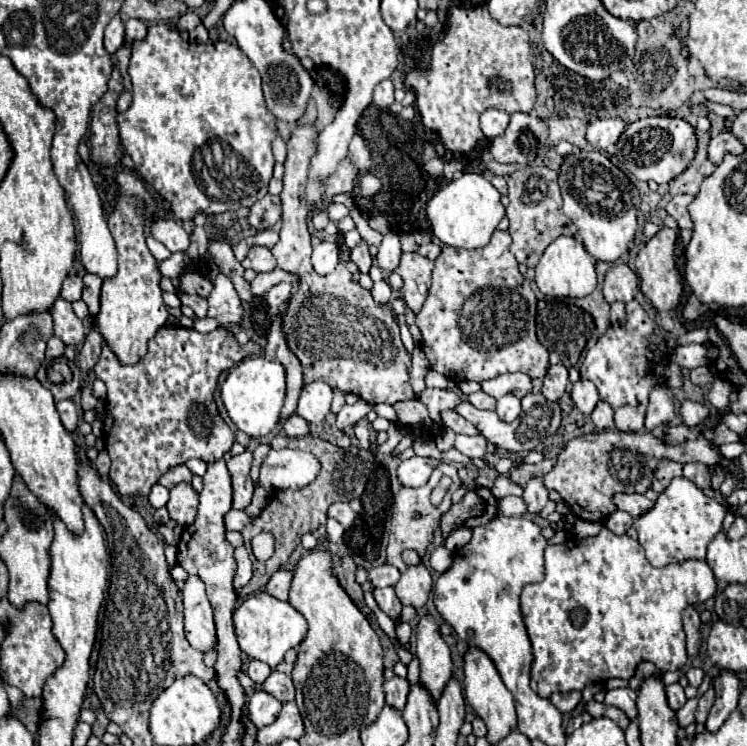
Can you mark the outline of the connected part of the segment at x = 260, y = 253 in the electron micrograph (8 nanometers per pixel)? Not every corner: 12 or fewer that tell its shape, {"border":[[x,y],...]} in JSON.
{"border":[[252,245],[244,267],[266,273],[276,267],[270,249]]}

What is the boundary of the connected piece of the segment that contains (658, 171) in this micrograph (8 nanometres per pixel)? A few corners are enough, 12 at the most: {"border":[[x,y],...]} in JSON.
{"border":[[682,119],[628,125],[618,161],[660,185],[694,161],[696,133]]}

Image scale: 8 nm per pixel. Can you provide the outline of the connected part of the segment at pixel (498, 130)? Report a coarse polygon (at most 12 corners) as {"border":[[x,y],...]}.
{"border":[[486,109],[480,117],[488,139],[500,137],[510,115],[500,109]]}

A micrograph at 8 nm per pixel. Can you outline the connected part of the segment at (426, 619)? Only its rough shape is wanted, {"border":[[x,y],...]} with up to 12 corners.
{"border":[[420,617],[420,683],[438,699],[452,677],[450,647],[436,619]]}

